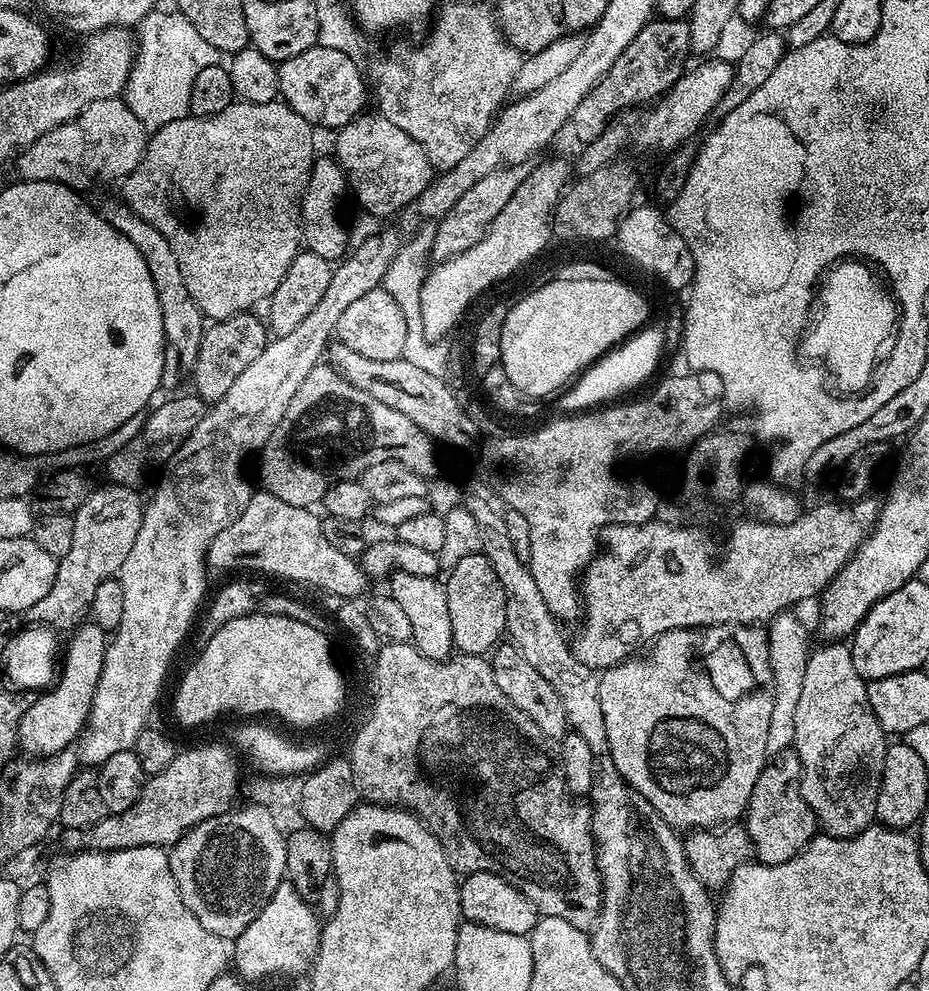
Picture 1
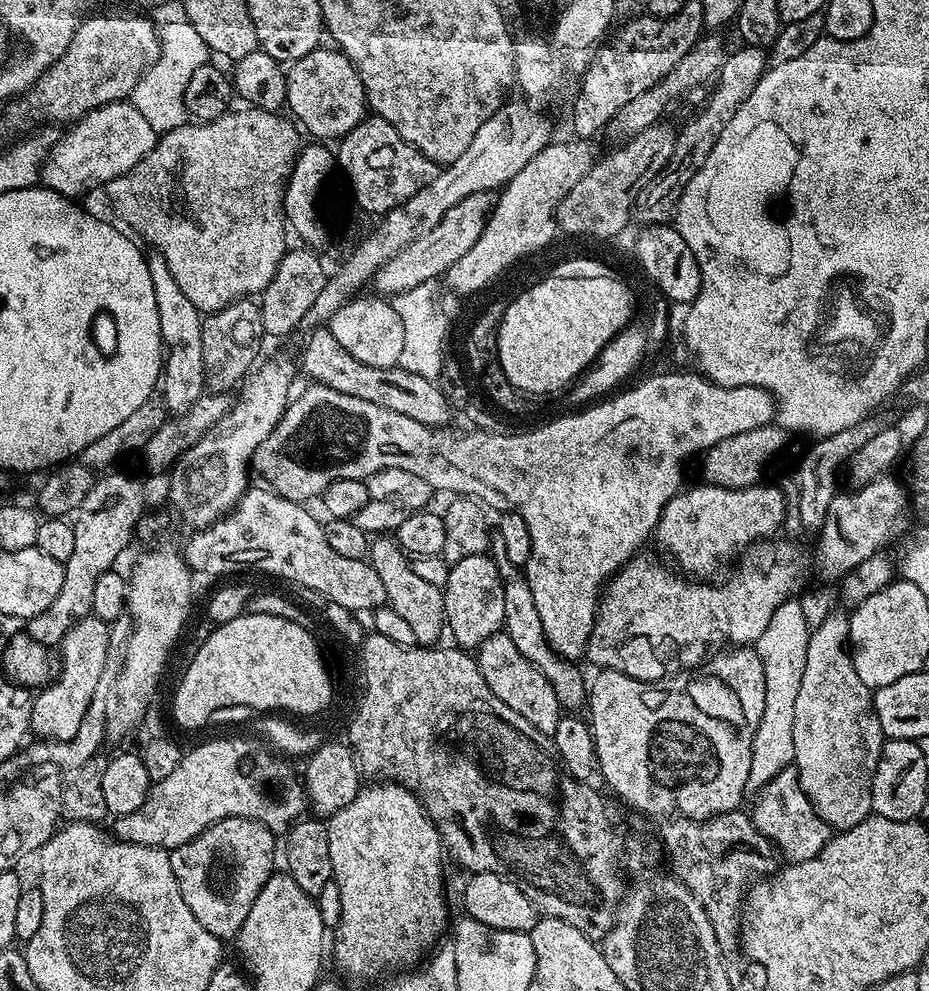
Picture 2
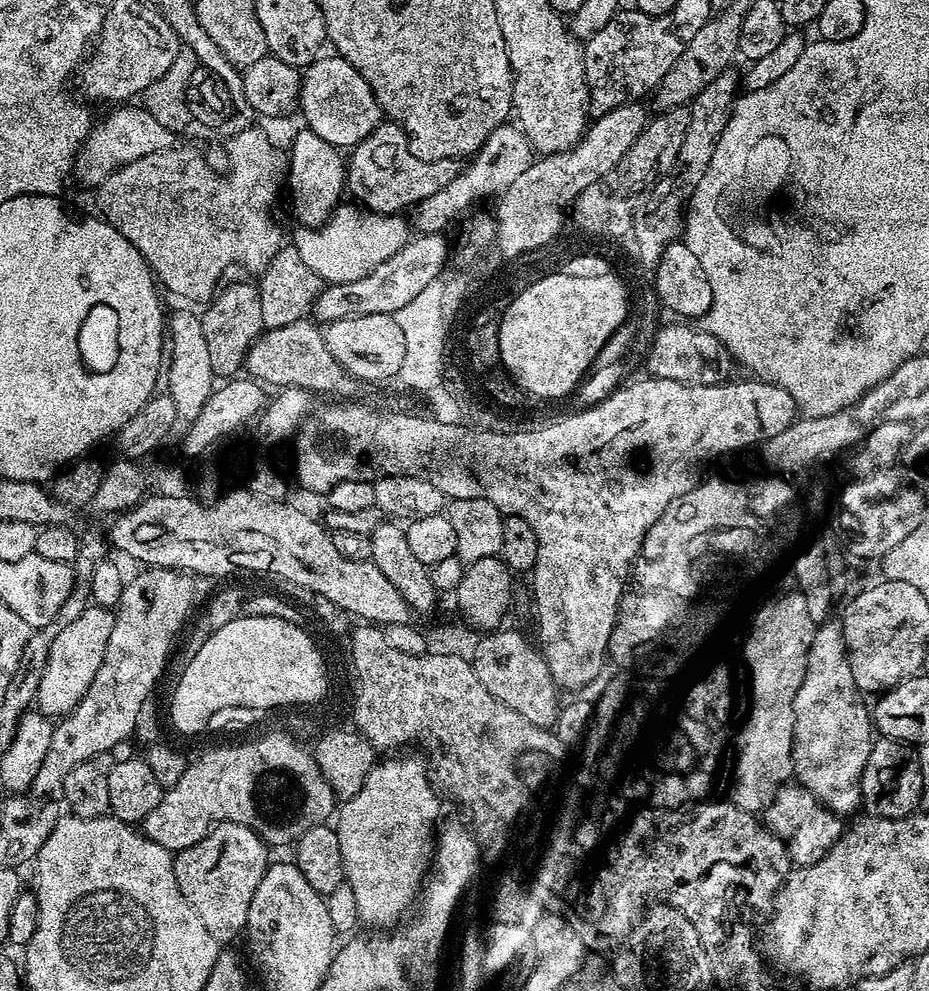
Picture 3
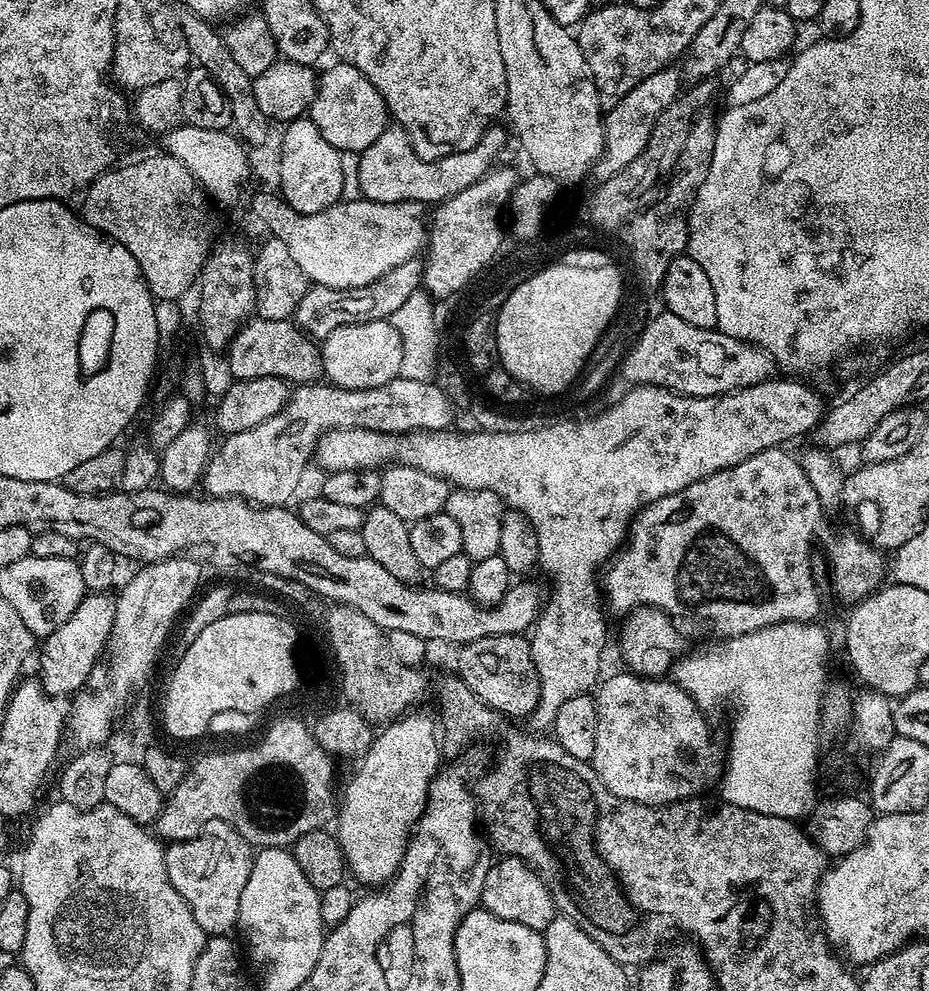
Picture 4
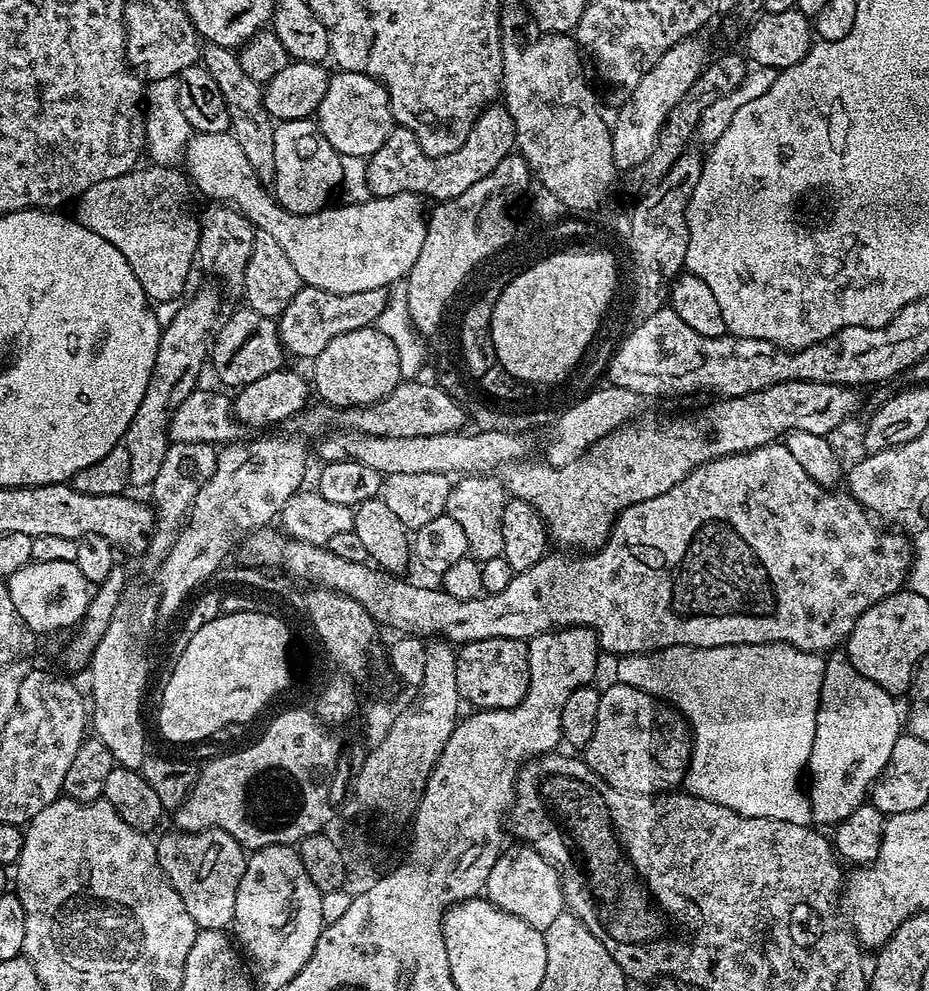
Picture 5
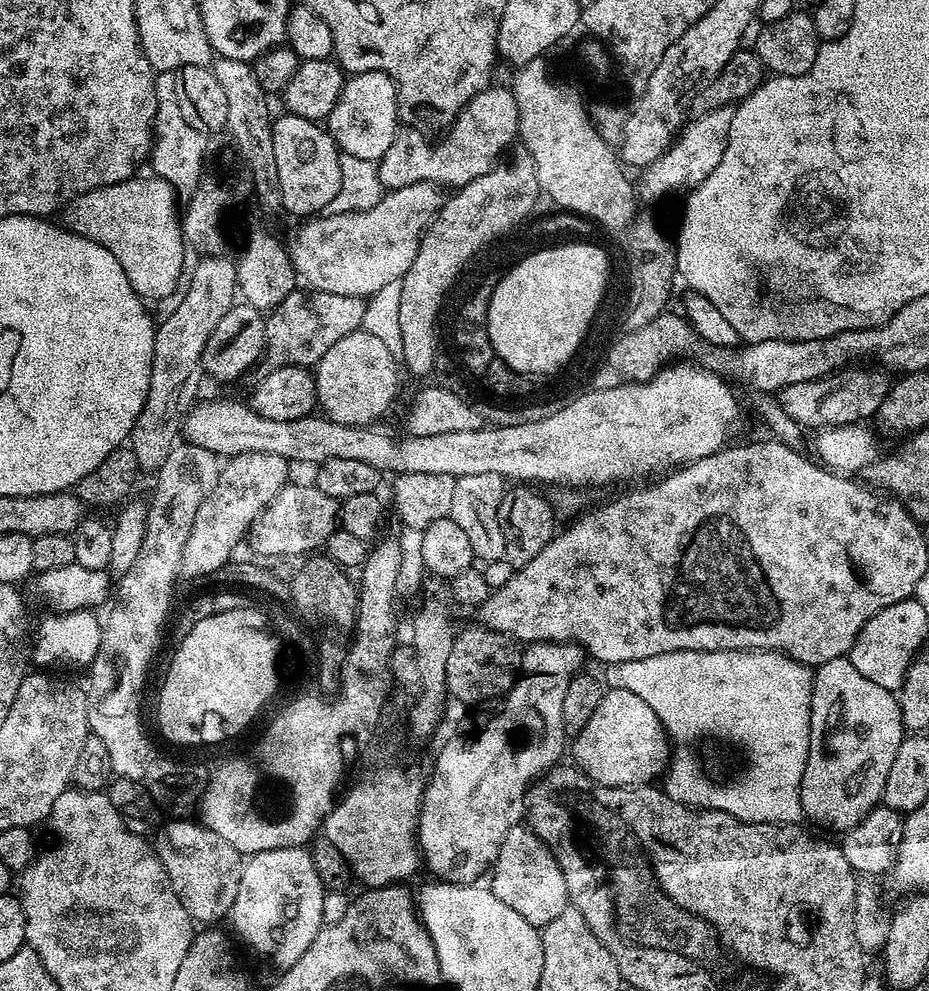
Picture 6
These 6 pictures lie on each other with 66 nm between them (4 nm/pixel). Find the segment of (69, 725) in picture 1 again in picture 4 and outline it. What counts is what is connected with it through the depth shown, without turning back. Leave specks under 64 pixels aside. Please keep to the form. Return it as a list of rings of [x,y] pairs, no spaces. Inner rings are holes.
[[[88,592],[78,610],[74,610],[74,614],[70,614],[70,618],[66,618],[66,622],[62,622],[58,630],[54,630],[54,634],[43,637],[44,649],[40,652],[38,680],[45,691],[54,696],[68,698],[89,683],[93,675],[92,667],[96,663],[99,665],[105,655],[108,635],[114,626],[115,609],[115,595],[107,592]]]

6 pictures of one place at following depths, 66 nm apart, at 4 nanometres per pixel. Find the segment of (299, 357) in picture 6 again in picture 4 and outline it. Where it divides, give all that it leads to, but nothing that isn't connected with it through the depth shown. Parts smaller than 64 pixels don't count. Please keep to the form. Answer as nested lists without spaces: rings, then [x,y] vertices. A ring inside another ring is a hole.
[[[413,258],[402,262],[402,266],[396,266],[394,270],[387,271],[381,278],[367,283],[366,286],[334,288],[321,284],[311,285],[297,307],[294,315],[295,323],[311,338],[323,340],[338,326],[387,320],[395,310],[419,291],[423,283],[423,270],[424,260]]]

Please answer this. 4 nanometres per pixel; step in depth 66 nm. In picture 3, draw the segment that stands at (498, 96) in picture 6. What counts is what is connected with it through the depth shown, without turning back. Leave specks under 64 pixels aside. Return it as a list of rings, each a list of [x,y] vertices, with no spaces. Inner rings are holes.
[[[381,122],[346,156],[346,188],[357,205],[370,212],[394,216],[442,190],[462,170],[454,160],[419,160],[410,154],[408,135],[398,124]]]

